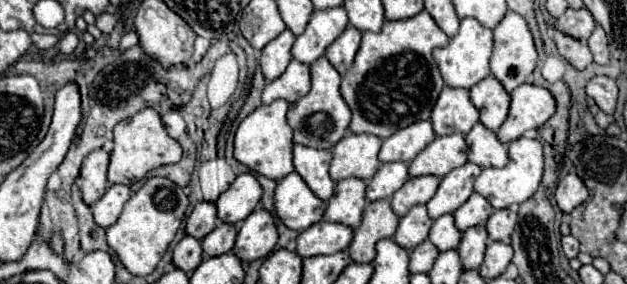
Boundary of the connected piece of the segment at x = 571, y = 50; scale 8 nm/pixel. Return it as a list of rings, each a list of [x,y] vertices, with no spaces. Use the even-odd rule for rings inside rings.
[[[552,27],[552,33],[554,33],[554,41],[556,41],[556,47],[558,47],[558,53],[564,59],[568,59],[576,69],[584,69],[586,65],[592,63],[592,53],[590,53],[586,43],[562,33],[556,27]]]

